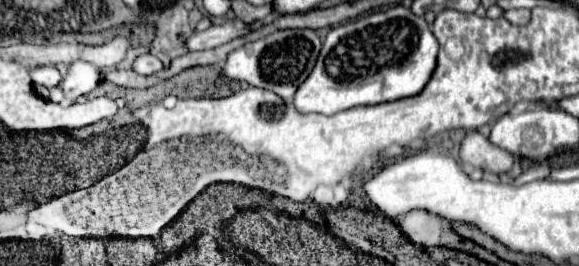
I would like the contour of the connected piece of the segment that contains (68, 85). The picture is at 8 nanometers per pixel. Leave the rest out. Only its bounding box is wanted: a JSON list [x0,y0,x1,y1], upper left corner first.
[63,61,101,101]

